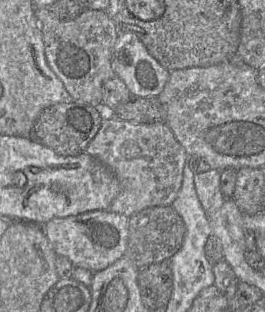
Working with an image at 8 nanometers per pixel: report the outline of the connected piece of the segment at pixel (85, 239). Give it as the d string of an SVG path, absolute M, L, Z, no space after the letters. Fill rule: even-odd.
M95 210L53 218L43 225L43 230L57 255L67 257L74 266L98 272L125 256L129 235L129 217L110 210Z

